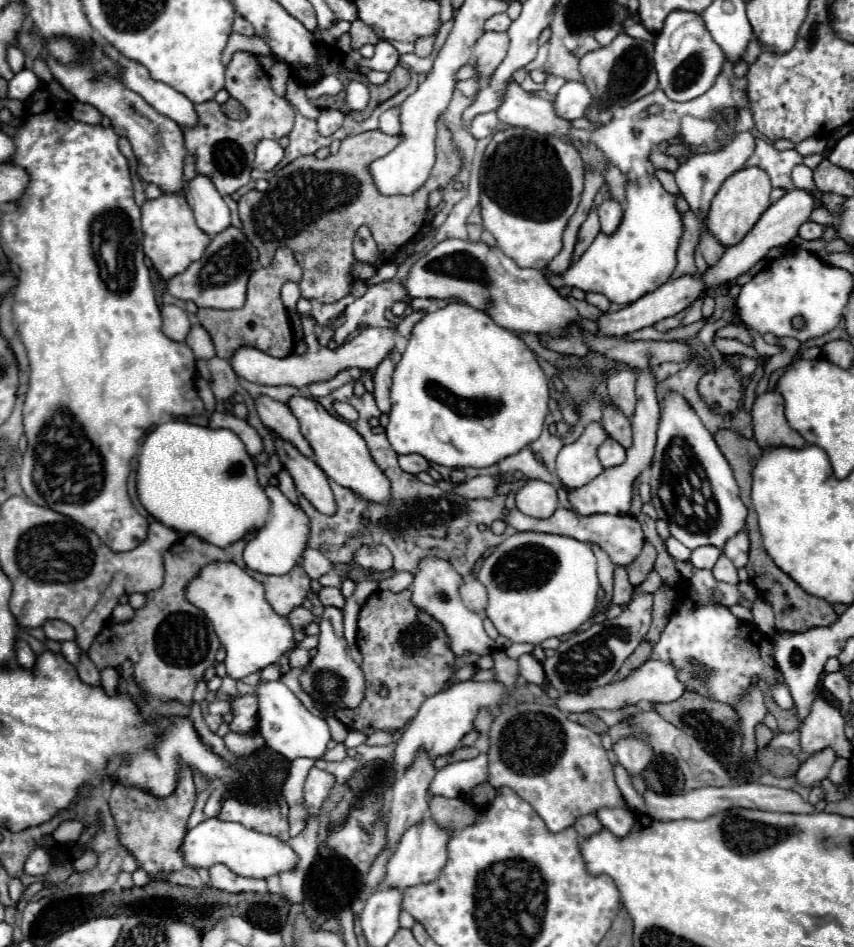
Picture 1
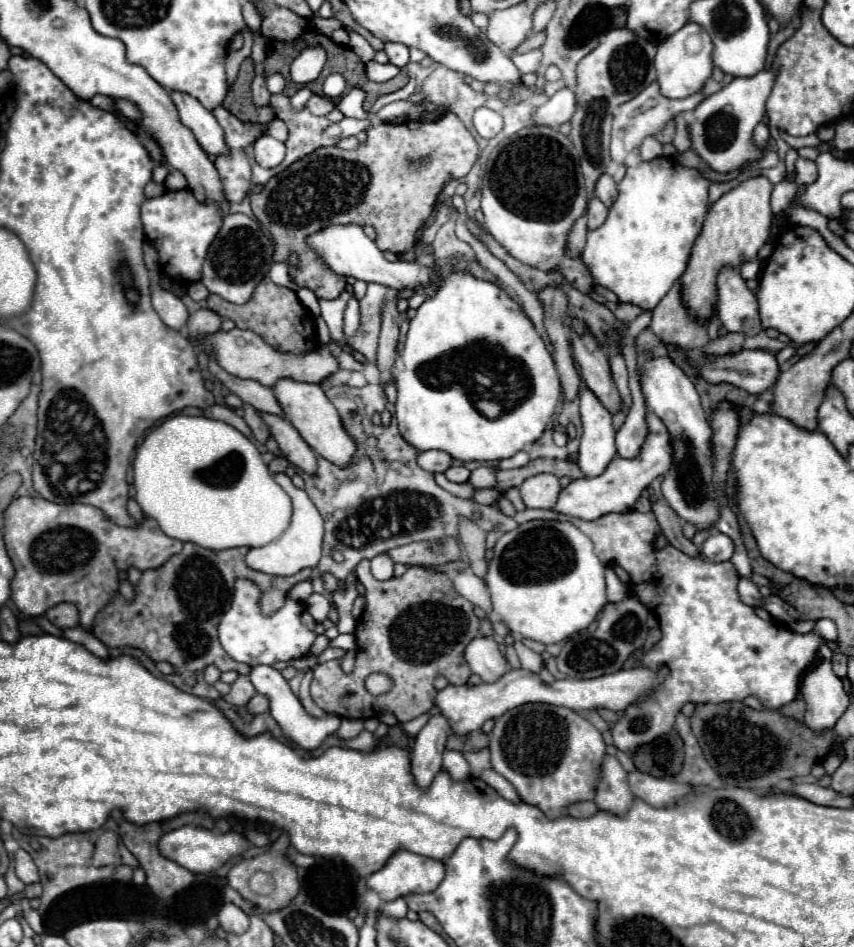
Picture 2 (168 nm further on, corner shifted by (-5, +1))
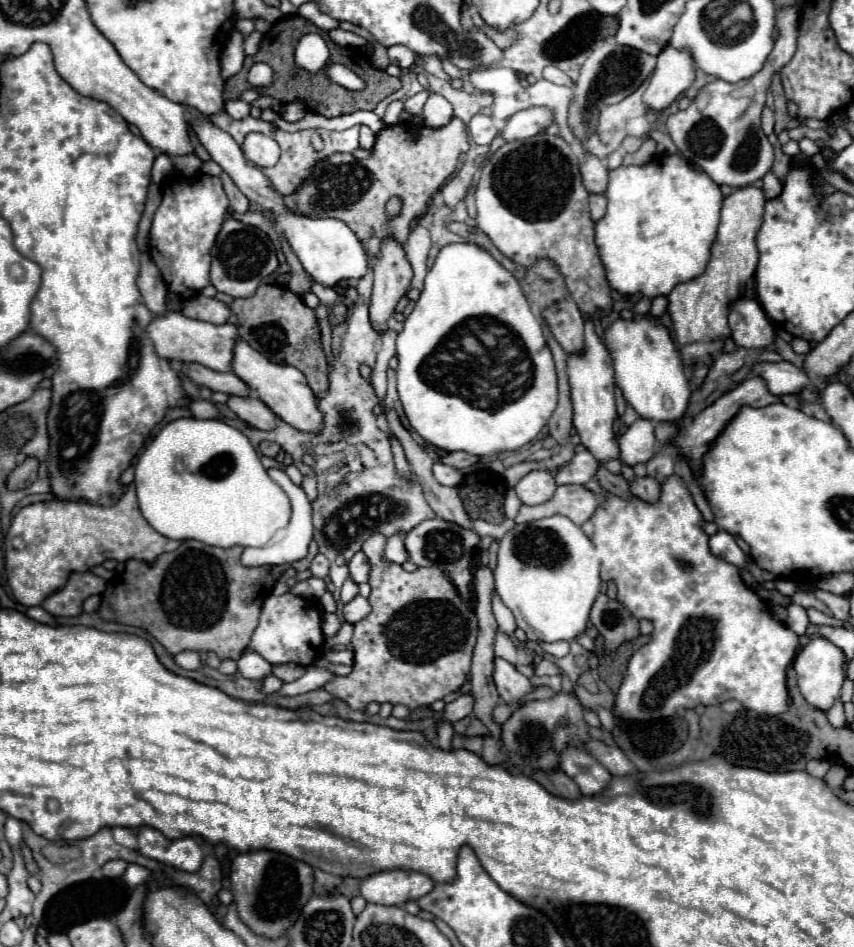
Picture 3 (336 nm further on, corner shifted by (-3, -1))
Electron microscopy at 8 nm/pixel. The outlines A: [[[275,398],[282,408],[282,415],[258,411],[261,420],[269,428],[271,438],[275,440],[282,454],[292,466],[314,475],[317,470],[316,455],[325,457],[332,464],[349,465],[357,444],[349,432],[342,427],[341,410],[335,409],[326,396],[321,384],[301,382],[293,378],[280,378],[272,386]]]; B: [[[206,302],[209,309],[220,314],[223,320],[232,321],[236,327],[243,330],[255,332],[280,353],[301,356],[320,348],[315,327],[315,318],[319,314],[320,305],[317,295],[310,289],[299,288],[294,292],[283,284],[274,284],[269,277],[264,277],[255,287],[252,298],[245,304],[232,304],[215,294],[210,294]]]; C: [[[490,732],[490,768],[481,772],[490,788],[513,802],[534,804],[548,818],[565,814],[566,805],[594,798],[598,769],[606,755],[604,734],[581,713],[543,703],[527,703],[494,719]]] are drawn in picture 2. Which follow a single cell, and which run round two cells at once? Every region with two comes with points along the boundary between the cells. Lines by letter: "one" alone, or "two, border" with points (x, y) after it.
A: two, border (281, 415), (299, 434), (316, 454)
B: two, border (296, 292), (298, 300), (315, 315)
C: two, border (491, 766), (511, 784), (521, 800)

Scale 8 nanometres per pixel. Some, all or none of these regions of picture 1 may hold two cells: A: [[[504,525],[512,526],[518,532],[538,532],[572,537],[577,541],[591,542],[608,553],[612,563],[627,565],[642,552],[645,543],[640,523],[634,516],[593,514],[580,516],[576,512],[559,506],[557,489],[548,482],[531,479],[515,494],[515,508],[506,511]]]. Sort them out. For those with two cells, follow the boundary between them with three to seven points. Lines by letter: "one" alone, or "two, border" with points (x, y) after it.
A: two, border (559, 506), (548, 518), (533, 518), (515, 508)

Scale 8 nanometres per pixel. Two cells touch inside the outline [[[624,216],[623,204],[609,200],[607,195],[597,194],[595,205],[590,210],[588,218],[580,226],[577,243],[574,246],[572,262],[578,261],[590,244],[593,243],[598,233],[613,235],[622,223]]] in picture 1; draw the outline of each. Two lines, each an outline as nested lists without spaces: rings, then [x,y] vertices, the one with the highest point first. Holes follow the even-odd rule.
[[[602,193],[597,194],[595,198],[595,205],[590,210],[588,218],[582,223],[580,226],[579,233],[577,235],[577,243],[574,246],[573,254],[572,254],[572,262],[578,261],[582,254],[590,244],[593,243],[598,233],[601,232],[601,225],[598,216],[598,206],[604,202],[604,195]]]
[[[604,195],[604,202],[598,206],[598,216],[601,233],[613,235],[622,223],[622,217],[624,216],[623,204],[609,200],[607,195]]]

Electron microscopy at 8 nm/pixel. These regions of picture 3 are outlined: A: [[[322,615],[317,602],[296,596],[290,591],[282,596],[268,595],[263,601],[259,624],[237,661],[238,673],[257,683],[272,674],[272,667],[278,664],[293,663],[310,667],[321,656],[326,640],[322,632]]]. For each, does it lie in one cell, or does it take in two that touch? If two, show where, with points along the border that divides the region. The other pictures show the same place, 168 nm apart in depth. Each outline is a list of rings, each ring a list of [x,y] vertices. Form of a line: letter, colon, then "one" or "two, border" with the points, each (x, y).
A: two, border (243, 653), (247, 650), (254, 650), (272, 666)

